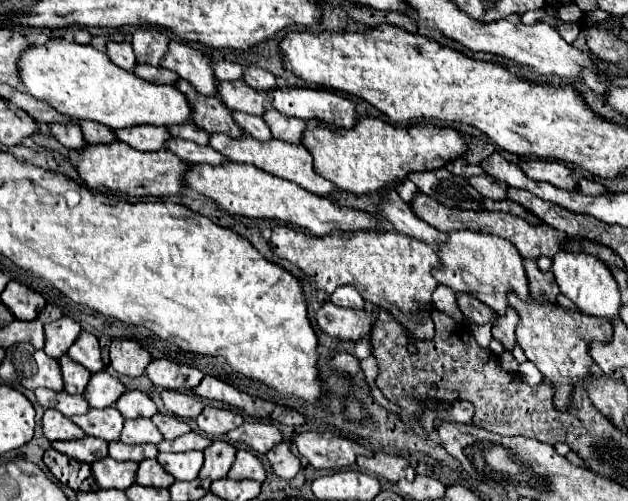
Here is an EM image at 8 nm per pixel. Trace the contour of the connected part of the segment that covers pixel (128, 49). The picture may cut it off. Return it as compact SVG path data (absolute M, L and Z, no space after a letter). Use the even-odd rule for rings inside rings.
M108 41L106 43L106 53L112 59L114 65L126 69L126 71L134 71L136 67L136 57L132 51L132 45L128 41L124 43L116 43L116 41Z

